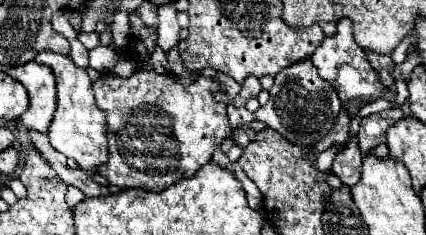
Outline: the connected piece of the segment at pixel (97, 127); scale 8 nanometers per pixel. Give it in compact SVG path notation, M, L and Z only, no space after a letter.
M43 50L35 56L35 62L49 66L57 78L57 112L49 126L51 146L67 158L73 158L81 170L95 172L95 166L107 162L107 120L103 110L99 110L93 100L91 78L87 76L85 68L75 66L65 54Z

